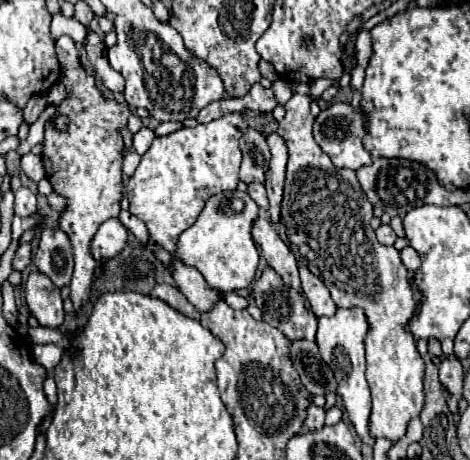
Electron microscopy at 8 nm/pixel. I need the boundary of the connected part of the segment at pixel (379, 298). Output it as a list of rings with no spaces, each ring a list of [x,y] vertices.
[[[294,94],[286,104],[286,116],[278,126],[278,136],[288,148],[288,170],[282,200],[282,216],[278,222],[278,234],[288,244],[298,264],[304,264],[312,274],[316,274],[332,294],[332,300],[340,308],[360,306],[368,318],[370,330],[366,338],[366,380],[372,390],[372,414],[370,414],[370,436],[384,436],[390,442],[404,438],[408,422],[418,418],[424,408],[424,360],[416,348],[416,340],[408,334],[406,326],[414,316],[416,294],[412,290],[408,270],[400,260],[400,252],[394,246],[384,246],[376,240],[370,228],[372,204],[364,196],[354,170],[336,168],[332,160],[322,152],[312,136],[314,118],[310,114],[312,98],[308,94]]]

